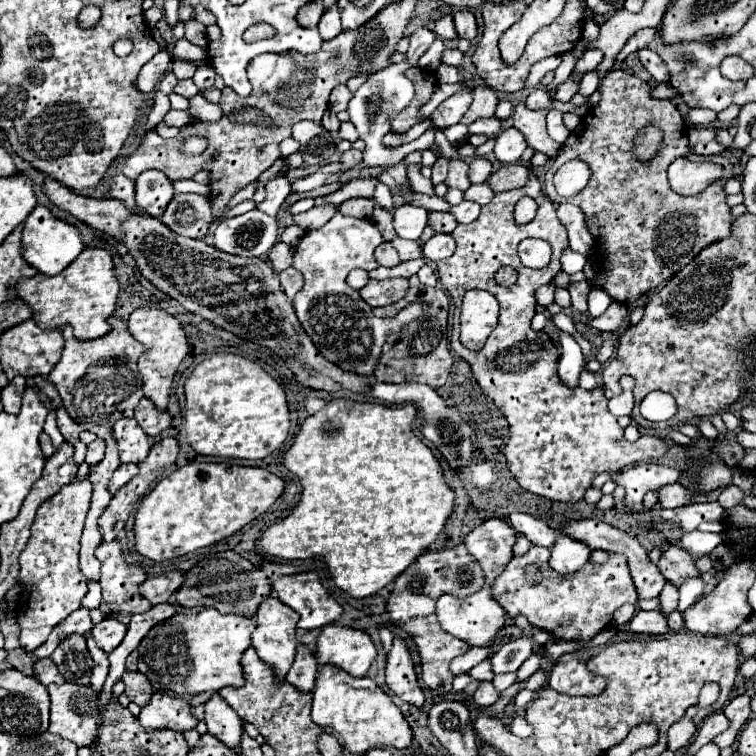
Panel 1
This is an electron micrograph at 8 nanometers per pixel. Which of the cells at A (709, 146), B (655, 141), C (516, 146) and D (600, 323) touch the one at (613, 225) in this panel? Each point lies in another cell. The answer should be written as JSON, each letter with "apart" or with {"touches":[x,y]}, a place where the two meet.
{"A":{"touches":[693,151]},"B":{"touches":[661,147]},"C":"apart","D":{"touches":[621,302]}}

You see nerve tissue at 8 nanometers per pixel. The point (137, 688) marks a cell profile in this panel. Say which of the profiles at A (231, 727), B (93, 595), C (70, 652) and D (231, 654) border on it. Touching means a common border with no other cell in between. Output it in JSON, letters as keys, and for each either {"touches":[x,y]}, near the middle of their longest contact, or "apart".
{"A":"apart","B":"apart","C":"apart","D":{"touches":[148,679]}}

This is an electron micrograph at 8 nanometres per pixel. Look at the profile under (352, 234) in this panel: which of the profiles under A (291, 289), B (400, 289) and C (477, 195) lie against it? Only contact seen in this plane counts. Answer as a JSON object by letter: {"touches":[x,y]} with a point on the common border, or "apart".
{"A":{"touches":[302,280]},"B":{"touches":[365,299]},"C":"apart"}

